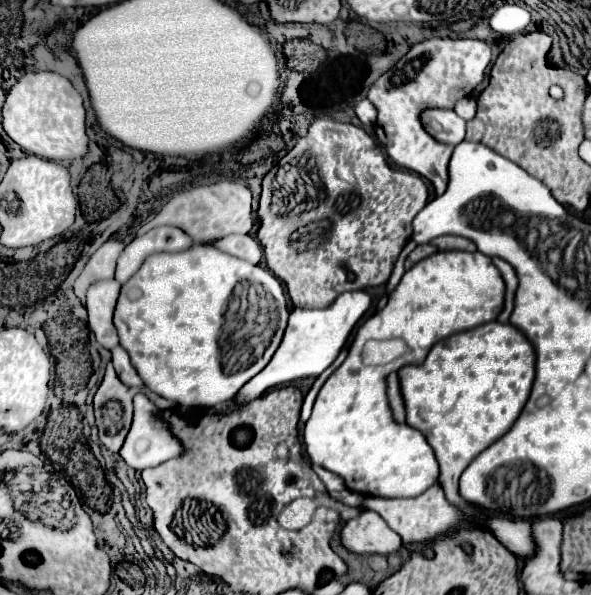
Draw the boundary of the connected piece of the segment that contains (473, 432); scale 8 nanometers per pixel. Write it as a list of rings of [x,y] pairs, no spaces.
[[[487,322],[477,328],[451,334],[439,340],[427,360],[421,366],[405,366],[399,370],[401,392],[407,406],[407,424],[421,430],[427,442],[431,444],[439,466],[441,466],[441,486],[449,502],[455,504],[463,513],[473,516],[476,524],[491,530],[493,536],[505,544],[509,552],[519,558],[527,558],[531,550],[535,550],[531,538],[531,524],[527,520],[511,520],[505,516],[487,516],[479,509],[465,502],[458,493],[458,482],[461,472],[471,464],[475,456],[479,456],[487,446],[497,442],[519,418],[523,406],[529,400],[533,378],[535,378],[535,348],[533,344],[513,326],[501,322]]]

